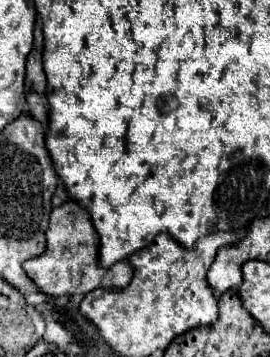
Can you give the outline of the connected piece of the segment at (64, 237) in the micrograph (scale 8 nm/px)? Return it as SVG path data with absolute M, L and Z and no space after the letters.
M66 200L50 214L50 226L46 230L46 252L40 258L32 258L24 264L26 274L42 288L42 292L50 298L62 298L72 294L88 294L96 288L126 288L132 280L134 268L128 266L124 270L102 268L98 262L98 232L92 224L90 212L82 208L76 200Z

